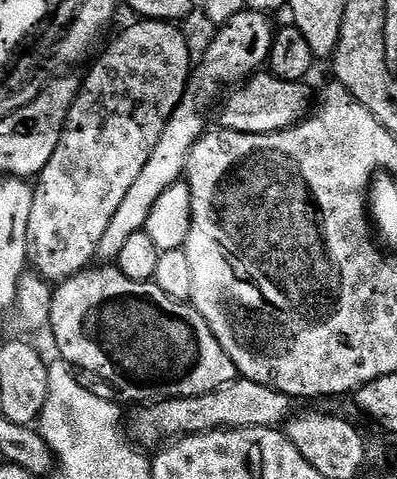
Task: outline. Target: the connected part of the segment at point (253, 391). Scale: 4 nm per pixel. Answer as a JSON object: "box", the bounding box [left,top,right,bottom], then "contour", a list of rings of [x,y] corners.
{"box":[129,379,292,446],"contour":[[[237,379],[209,395],[159,399],[155,405],[139,409],[131,417],[129,433],[140,446],[158,446],[168,439],[178,439],[188,433],[209,433],[213,429],[266,429],[279,427],[292,416],[292,398],[276,389]]]}

